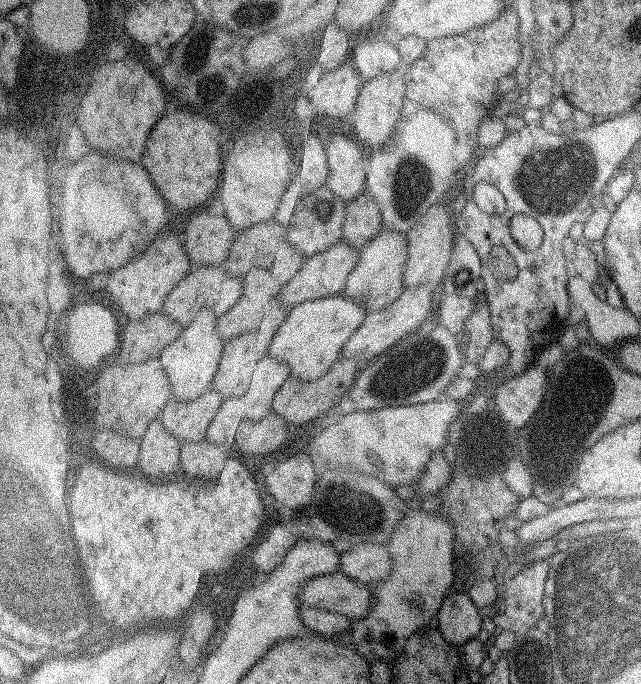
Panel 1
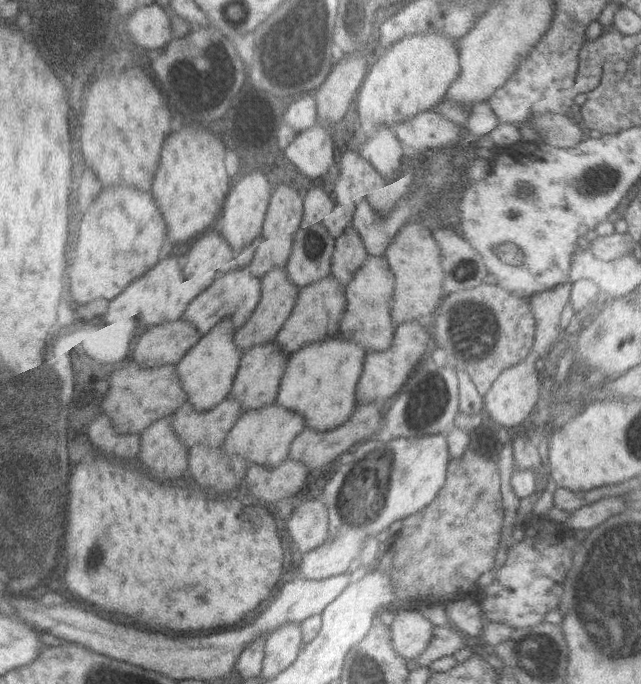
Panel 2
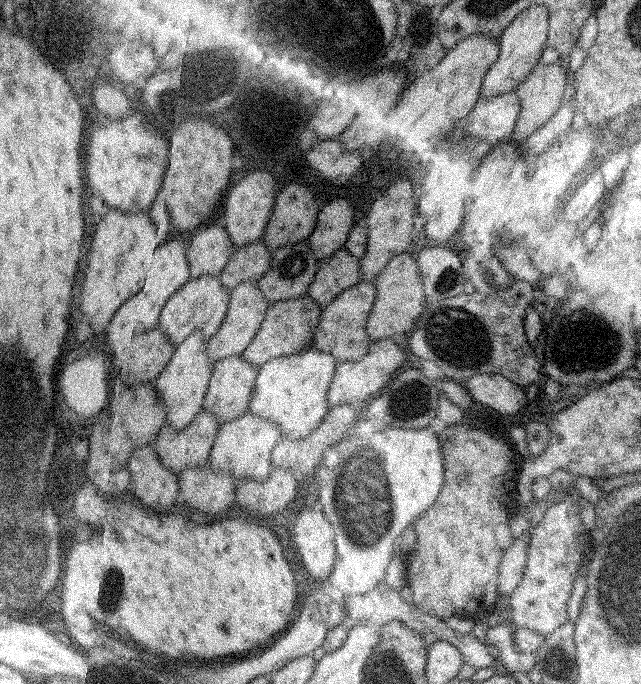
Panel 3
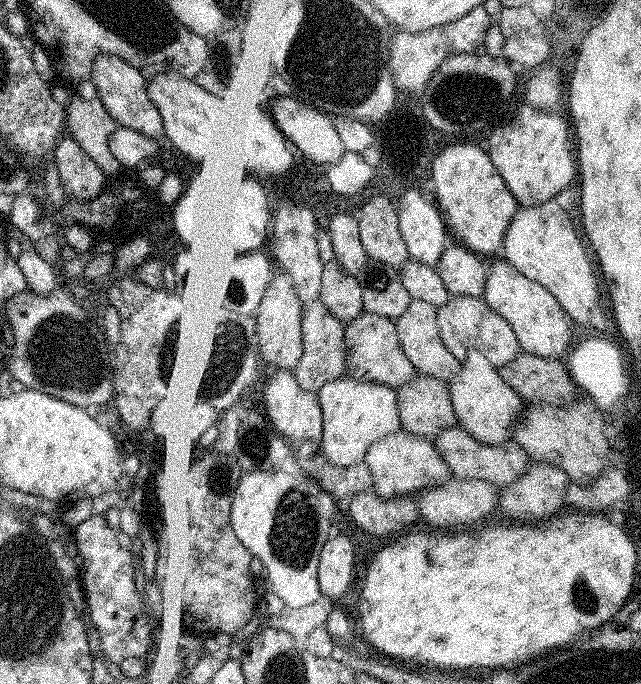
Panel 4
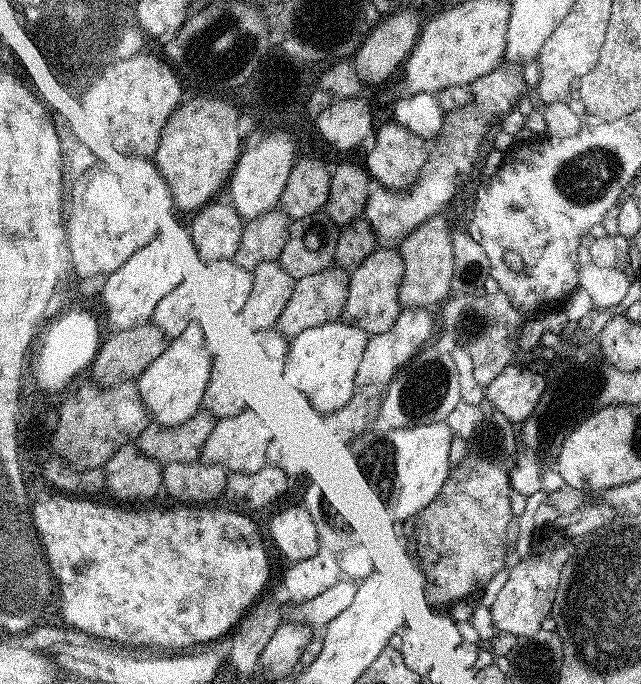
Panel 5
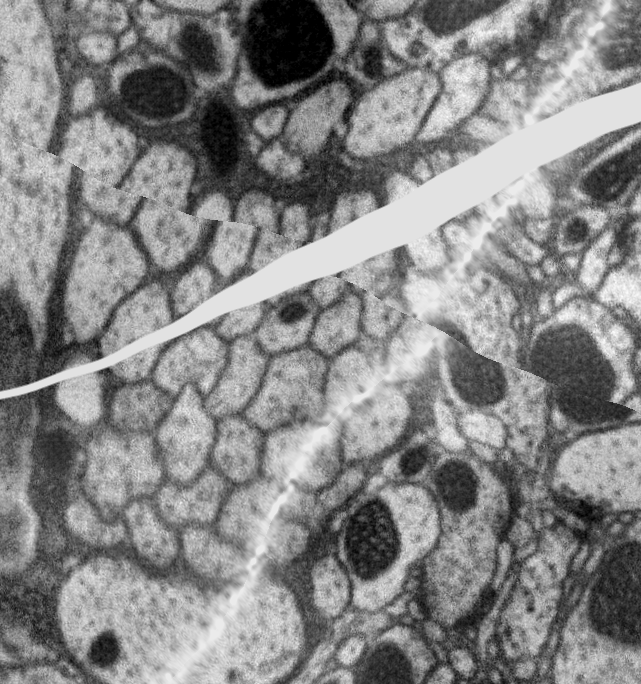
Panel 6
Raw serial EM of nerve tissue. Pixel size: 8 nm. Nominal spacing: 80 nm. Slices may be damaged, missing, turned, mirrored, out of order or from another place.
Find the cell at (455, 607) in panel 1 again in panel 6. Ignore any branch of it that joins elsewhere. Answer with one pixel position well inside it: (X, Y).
(441, 681)

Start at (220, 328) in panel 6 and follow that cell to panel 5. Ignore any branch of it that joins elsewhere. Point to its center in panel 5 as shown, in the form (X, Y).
(264, 239)

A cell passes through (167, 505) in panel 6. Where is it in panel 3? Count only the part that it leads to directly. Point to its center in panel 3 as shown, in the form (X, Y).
(177, 451)

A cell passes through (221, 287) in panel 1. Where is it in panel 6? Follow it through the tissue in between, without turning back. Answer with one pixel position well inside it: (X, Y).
(198, 357)

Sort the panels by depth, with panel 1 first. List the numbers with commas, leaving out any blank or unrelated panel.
1, 5, 2, 3, 4, 6

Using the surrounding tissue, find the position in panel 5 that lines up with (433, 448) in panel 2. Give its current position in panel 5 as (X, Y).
(431, 445)

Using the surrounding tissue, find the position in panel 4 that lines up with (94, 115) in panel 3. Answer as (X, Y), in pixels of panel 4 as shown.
(562, 92)

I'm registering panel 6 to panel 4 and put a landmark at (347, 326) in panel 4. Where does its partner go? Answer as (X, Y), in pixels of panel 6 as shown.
(329, 351)

